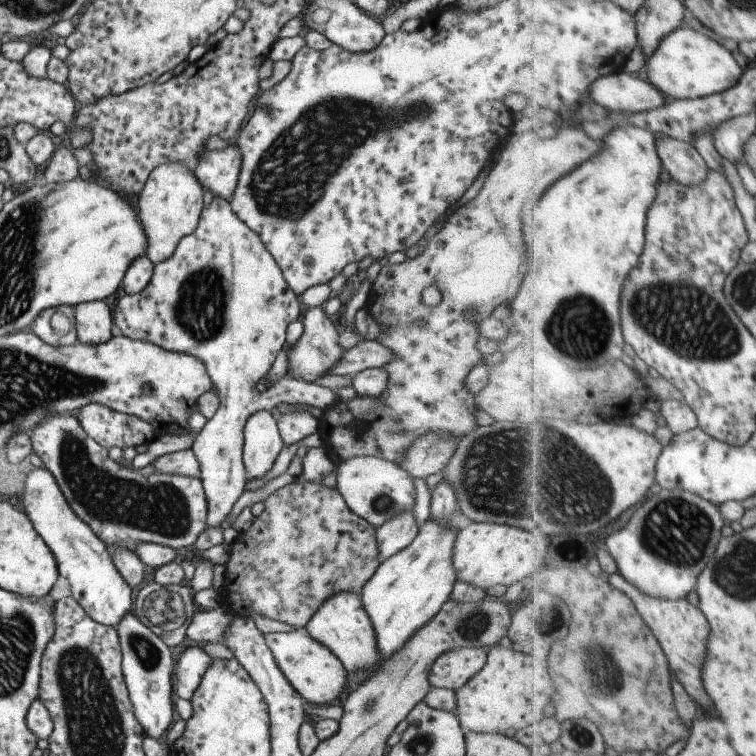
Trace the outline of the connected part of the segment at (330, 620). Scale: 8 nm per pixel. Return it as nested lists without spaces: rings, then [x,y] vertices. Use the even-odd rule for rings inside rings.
[[[338,592],[330,596],[326,602],[322,602],[318,614],[310,618],[304,629],[316,642],[326,646],[342,662],[347,672],[370,670],[370,666],[378,666],[376,632],[372,628],[370,614],[366,614],[364,610],[361,595],[354,592]]]

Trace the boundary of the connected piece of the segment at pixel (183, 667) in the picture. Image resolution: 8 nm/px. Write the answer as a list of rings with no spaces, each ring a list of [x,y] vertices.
[[[188,644],[176,666],[174,692],[184,700],[192,700],[194,691],[200,686],[202,676],[212,666],[213,659],[204,651],[204,645]]]

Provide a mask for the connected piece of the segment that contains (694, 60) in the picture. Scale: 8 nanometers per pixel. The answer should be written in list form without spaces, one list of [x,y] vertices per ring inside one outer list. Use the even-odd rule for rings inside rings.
[[[684,26],[672,32],[670,36],[664,38],[660,44],[660,50],[654,52],[652,60],[646,63],[648,67],[649,80],[654,83],[666,96],[673,96],[676,100],[701,99],[712,97],[713,94],[720,94],[726,90],[733,89],[745,76],[745,69],[738,64],[738,60],[732,54],[732,47],[720,39],[711,38],[694,30],[691,27]]]

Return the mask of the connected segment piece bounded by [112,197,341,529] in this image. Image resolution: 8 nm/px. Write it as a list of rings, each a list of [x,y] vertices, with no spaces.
[[[214,197],[212,202],[202,209],[194,232],[178,242],[170,258],[154,266],[152,278],[146,288],[138,294],[119,297],[112,307],[114,323],[122,332],[122,336],[198,358],[206,366],[206,372],[213,382],[213,389],[220,401],[219,408],[195,435],[191,446],[200,464],[199,479],[208,502],[206,529],[221,528],[232,506],[245,490],[248,474],[243,460],[243,430],[246,420],[252,414],[260,410],[271,411],[279,403],[304,404],[325,409],[341,401],[340,396],[333,390],[295,378],[282,377],[262,393],[256,388],[260,378],[270,372],[286,340],[287,326],[300,318],[305,309],[299,301],[299,295],[290,290],[282,270],[270,251],[266,250],[260,236],[234,214],[229,200]]]

